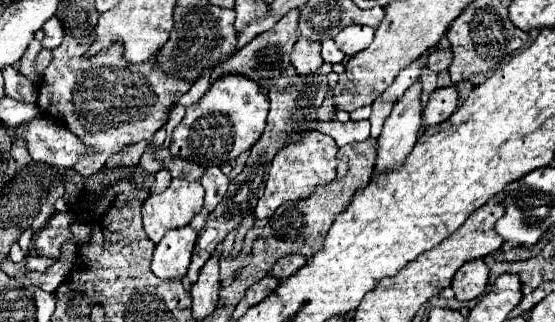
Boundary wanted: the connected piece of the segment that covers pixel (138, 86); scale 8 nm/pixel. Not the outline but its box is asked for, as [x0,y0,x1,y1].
[37,36,191,178]

